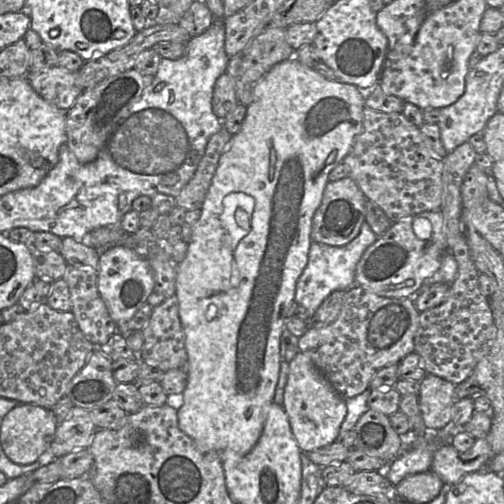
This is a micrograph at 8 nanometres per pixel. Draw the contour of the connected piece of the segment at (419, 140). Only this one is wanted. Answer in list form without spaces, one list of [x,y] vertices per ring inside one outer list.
[[[365,105],[362,131],[343,162],[349,168],[349,176],[356,182],[366,199],[382,209],[392,223],[422,212],[440,209],[443,159],[433,154],[420,128],[408,121],[402,113],[383,113]]]

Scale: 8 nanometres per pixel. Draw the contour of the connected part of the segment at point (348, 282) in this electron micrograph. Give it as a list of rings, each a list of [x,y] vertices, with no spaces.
[[[364,221],[359,235],[342,247],[328,246],[312,241],[308,253],[308,263],[296,283],[294,301],[304,306],[309,317],[312,317],[323,300],[332,292],[346,291],[351,288],[355,284],[356,267],[359,260],[366,249],[378,238],[369,224]]]

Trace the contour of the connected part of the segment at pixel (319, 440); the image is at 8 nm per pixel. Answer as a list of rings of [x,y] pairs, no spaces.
[[[300,351],[289,363],[283,408],[302,452],[312,452],[337,441],[347,414],[345,398],[335,391],[310,357]]]

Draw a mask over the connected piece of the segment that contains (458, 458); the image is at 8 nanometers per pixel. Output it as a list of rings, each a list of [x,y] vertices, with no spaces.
[[[486,437],[476,439],[474,445],[464,453],[458,452],[450,443],[441,443],[433,454],[430,471],[438,475],[445,486],[449,486],[458,483],[467,474],[483,470],[494,456]]]

